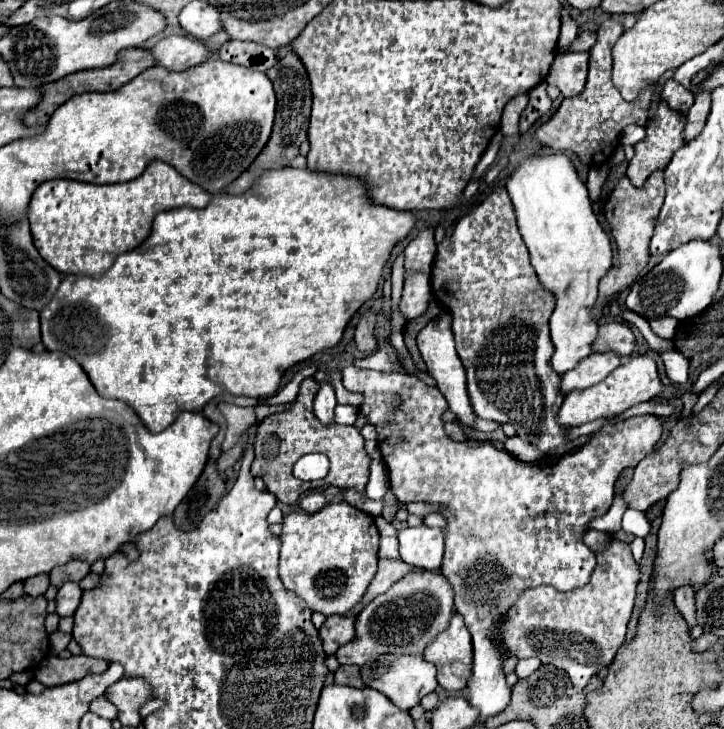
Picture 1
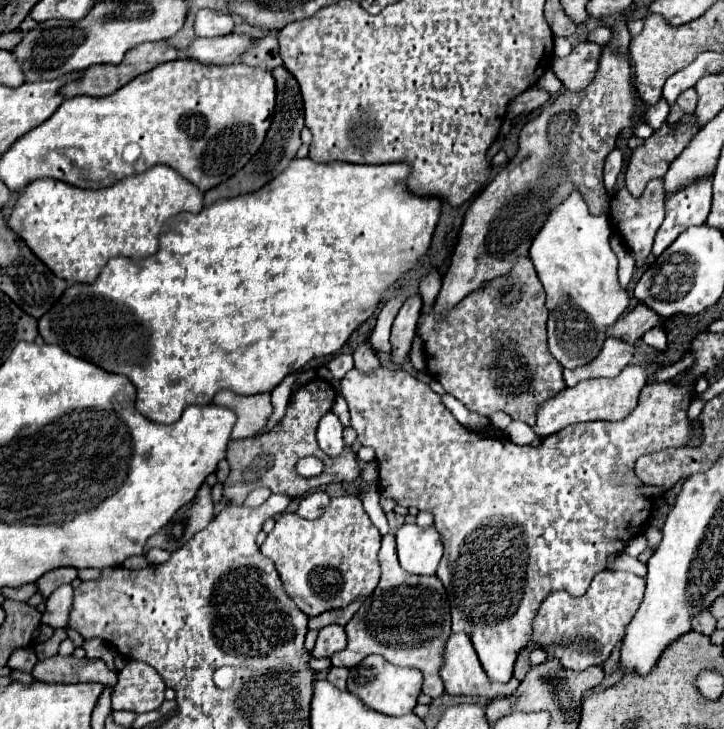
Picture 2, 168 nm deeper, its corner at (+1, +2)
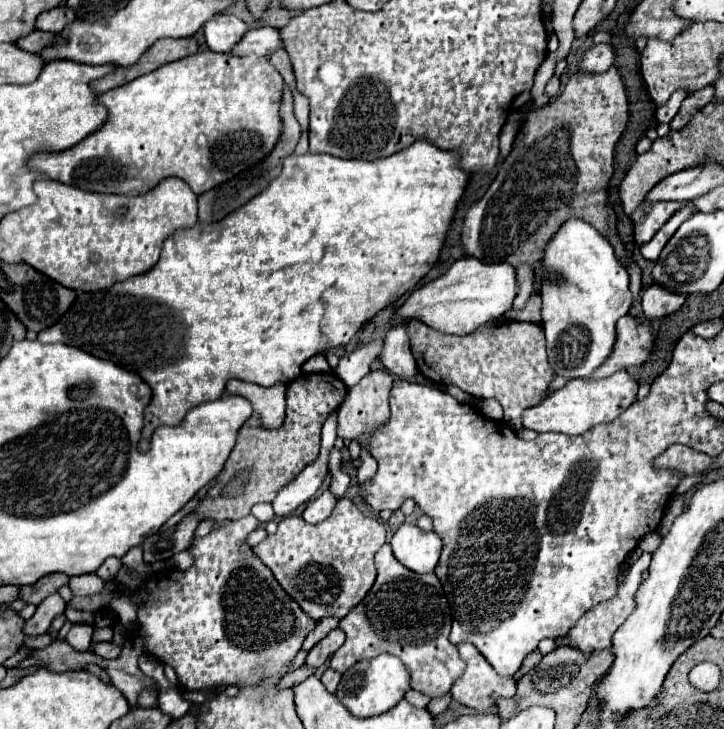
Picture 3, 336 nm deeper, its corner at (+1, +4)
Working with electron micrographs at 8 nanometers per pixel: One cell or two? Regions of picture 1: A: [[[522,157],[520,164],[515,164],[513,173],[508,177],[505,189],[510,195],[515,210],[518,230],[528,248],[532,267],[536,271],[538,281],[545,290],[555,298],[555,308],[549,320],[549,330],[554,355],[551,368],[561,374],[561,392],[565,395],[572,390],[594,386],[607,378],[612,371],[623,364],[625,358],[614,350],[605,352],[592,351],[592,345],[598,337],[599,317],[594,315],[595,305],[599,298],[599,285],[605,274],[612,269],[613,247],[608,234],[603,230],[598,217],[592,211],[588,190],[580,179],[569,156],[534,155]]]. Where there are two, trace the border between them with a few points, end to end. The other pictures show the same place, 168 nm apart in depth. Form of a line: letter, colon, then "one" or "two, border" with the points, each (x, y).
A: two, border (593, 352), (577, 364), (561, 375)

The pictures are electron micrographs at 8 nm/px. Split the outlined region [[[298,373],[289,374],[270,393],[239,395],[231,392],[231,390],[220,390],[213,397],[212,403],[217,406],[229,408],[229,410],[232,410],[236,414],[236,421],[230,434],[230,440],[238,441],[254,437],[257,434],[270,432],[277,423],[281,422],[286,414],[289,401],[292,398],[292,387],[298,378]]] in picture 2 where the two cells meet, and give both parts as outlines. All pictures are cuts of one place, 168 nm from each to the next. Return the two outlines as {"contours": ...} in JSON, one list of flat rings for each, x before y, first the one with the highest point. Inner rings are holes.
{"contours":[[[299,372,289,374,289,376,283,379,279,386,276,386,272,392,270,392,272,414,268,416,267,423,265,423,258,435,270,432,285,416,287,406,292,398,292,387,298,378,298,373]],[[220,390,212,403,229,408,236,414,235,425,230,440,242,440,254,437,267,423,272,414,270,393,239,395,231,390]]]}

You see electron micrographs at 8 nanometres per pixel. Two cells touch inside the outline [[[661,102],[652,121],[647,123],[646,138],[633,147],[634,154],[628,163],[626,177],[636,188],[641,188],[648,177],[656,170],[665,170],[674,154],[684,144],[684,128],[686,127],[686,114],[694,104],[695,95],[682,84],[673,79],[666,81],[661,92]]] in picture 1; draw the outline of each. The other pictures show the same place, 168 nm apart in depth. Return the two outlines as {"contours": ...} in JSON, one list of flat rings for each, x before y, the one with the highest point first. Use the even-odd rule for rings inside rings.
{"contours":[[[669,79,662,89,661,98,672,110,686,115,692,104,694,104,695,95,682,84]],[[663,101,659,103,654,118,652,118,652,121,647,123,645,127,646,138,634,145,634,154,628,163,626,177,634,187,641,188,653,172,666,169,666,166,668,166,674,154,686,144,684,138,686,122,685,114,680,114,680,112,672,110,672,108]]]}

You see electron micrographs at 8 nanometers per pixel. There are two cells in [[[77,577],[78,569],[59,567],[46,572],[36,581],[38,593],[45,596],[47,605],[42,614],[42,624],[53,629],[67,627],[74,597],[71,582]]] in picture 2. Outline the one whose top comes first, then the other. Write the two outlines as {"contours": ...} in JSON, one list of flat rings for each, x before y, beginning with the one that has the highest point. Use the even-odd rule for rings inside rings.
{"contours":[[[59,567,46,572,36,581,38,593,48,598,53,591,58,590,59,586,69,584,78,577,78,569,73,567]],[[69,584,59,586,46,598,46,608,42,614,42,624,53,629,67,627,74,597,74,587]]]}

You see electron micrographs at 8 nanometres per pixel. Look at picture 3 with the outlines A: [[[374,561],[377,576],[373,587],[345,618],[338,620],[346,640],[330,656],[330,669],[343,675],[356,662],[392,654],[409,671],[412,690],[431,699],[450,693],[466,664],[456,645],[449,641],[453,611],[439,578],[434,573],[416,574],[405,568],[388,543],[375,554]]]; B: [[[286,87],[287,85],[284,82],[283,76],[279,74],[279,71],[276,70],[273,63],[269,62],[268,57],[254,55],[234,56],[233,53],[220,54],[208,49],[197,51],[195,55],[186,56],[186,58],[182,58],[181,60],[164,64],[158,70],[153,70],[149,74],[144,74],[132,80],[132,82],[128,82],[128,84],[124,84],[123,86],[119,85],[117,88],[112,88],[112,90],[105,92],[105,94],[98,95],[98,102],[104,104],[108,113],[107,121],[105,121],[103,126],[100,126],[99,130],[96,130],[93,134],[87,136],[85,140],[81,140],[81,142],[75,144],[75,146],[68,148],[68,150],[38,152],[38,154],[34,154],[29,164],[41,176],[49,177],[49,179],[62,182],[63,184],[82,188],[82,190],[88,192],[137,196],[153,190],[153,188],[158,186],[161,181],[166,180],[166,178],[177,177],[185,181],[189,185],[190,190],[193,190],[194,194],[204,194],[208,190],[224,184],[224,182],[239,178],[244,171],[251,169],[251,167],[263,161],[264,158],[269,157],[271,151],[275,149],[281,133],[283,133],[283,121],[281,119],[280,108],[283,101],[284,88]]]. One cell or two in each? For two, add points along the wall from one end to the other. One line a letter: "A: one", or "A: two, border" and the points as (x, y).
A: one
B: one

